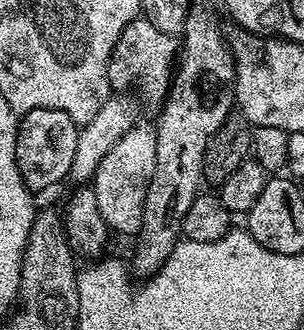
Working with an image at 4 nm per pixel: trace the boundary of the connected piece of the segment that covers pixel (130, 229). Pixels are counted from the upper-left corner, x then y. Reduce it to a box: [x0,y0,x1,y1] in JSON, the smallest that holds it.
[92,125,155,236]

